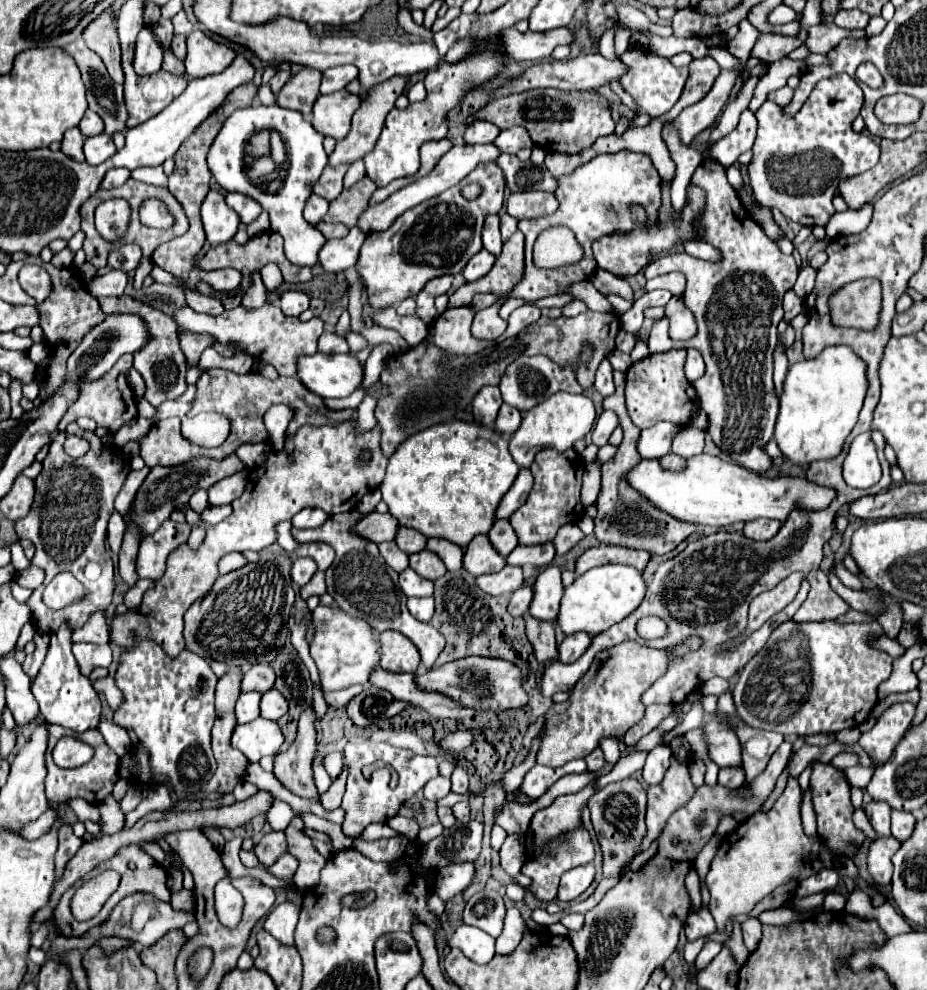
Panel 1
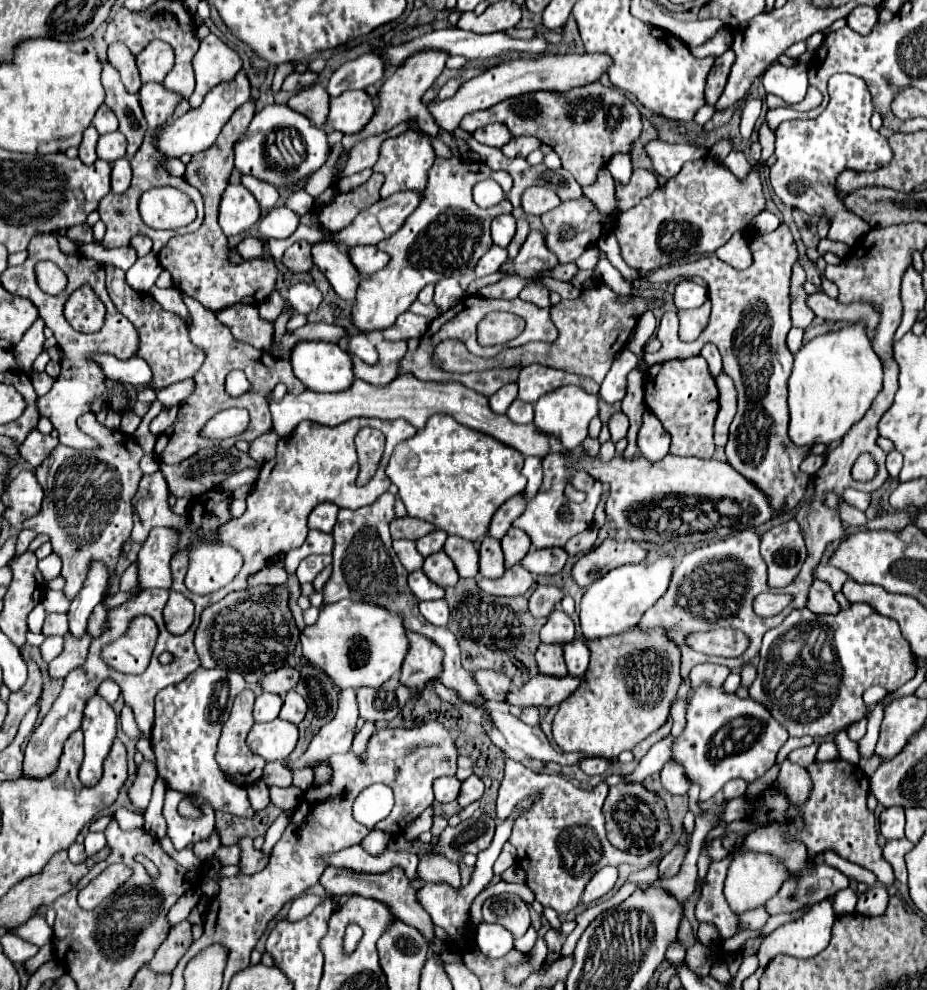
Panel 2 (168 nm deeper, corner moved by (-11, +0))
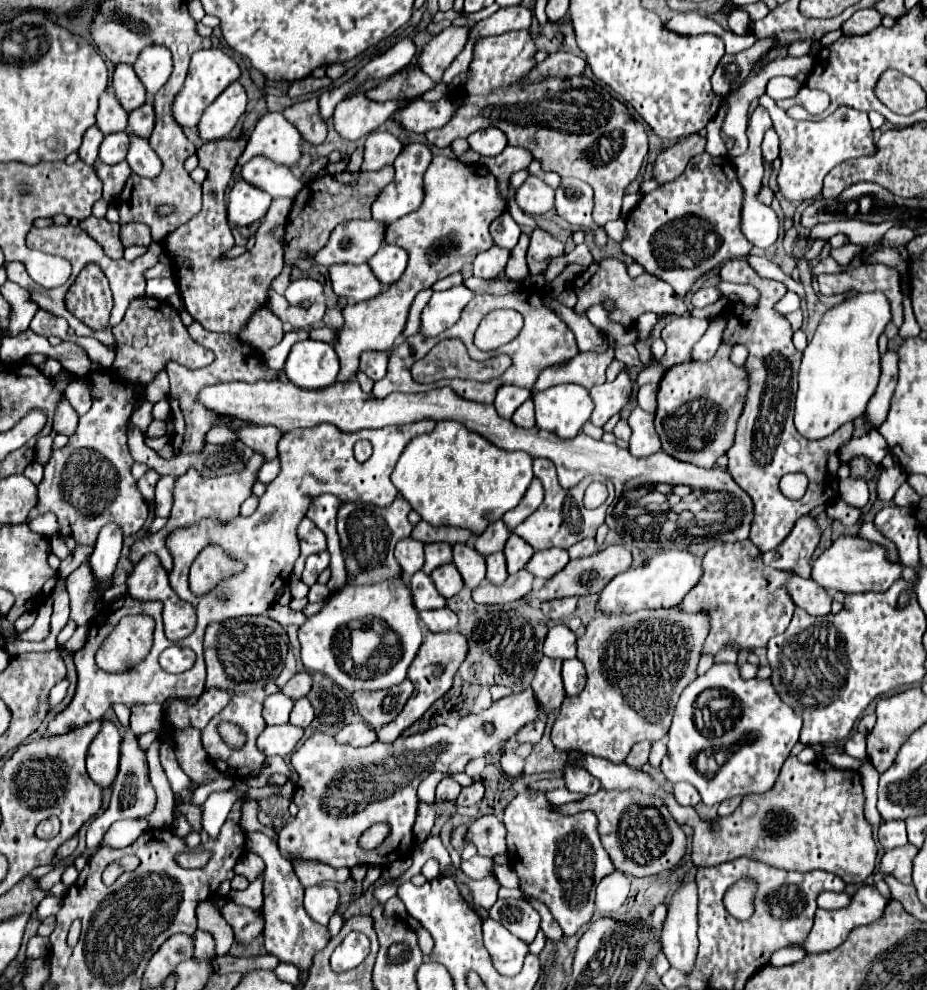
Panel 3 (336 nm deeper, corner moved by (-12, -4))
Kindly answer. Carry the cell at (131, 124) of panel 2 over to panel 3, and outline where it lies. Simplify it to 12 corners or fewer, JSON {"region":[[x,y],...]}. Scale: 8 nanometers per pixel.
{"region":[[130,138],[126,156],[134,174],[156,178],[162,162],[148,140]]}

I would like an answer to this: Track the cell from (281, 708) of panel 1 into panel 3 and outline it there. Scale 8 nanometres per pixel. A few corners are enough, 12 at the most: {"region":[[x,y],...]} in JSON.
{"region":[[308,698],[296,700],[290,724],[306,728],[314,720]]}

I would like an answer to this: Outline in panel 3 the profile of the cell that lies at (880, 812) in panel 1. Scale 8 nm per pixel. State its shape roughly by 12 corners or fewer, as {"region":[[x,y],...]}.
{"region":[[902,820],[882,822],[878,842],[884,850],[904,846],[906,826]]}

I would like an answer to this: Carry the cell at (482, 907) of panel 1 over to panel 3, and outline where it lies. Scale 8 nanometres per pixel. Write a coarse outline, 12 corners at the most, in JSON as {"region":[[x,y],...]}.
{"region":[[498,900],[490,918],[526,944],[540,930],[540,914],[524,900]]}

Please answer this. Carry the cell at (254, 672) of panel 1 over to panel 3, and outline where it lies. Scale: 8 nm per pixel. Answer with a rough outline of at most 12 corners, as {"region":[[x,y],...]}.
{"region":[[298,672],[282,692],[292,698],[304,698],[312,688],[312,676]]}

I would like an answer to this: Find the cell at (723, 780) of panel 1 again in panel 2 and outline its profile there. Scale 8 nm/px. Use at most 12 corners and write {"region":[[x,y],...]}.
{"region":[[735,778],[723,786],[725,798],[743,796],[747,782]]}

